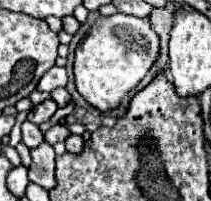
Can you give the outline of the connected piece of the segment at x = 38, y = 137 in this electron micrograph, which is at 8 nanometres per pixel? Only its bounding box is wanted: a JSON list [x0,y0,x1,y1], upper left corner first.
[21,120,43,148]

